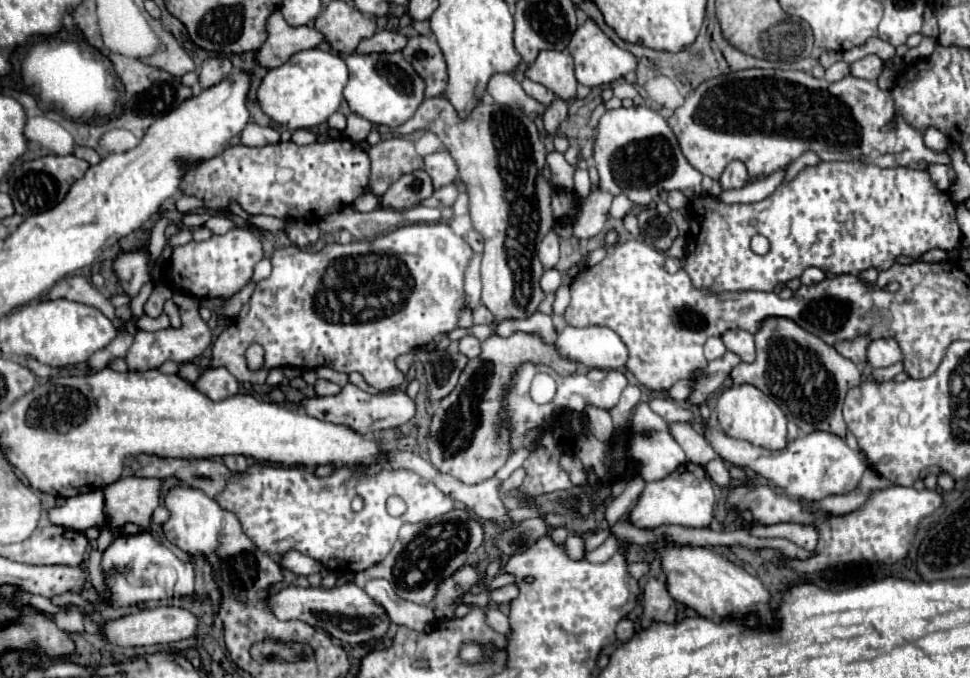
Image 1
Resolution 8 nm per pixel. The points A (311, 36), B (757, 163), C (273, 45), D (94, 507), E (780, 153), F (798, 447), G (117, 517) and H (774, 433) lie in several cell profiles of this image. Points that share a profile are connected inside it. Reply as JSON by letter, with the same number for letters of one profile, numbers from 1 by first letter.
{"A":1,"B":2,"C":1,"D":3,"E":2,"F":4,"G":5,"H":6}

